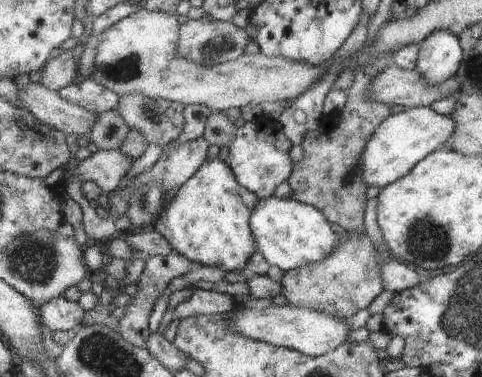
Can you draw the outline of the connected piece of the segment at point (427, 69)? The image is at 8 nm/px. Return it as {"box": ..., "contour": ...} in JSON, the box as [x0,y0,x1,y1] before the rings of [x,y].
{"box":[415,31,462,85],"contour":[[[438,31],[418,44],[421,51],[415,71],[423,75],[423,85],[441,85],[459,72],[459,61],[462,61],[461,47],[455,34]]]}

